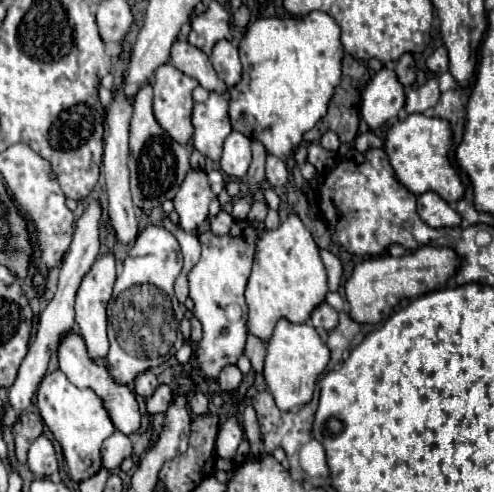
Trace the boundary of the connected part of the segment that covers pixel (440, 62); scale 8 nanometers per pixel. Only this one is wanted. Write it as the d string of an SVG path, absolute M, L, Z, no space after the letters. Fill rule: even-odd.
M444 46L436 48L436 52L426 60L426 66L428 66L428 70L434 72L434 74L446 72L446 70L448 70L448 52L446 52L446 48L444 48Z

